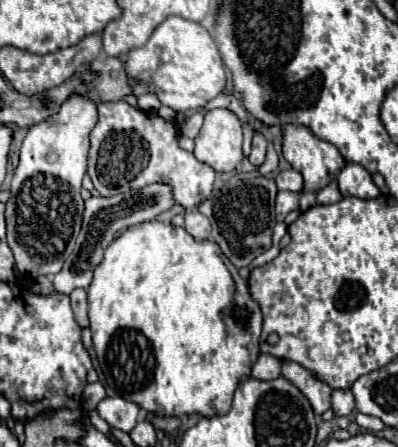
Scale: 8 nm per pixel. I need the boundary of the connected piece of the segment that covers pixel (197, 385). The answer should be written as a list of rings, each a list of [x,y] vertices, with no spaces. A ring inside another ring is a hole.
[[[149,220],[149,222],[141,222],[137,226],[127,228],[125,232],[121,232],[107,248],[105,248],[105,256],[101,260],[101,264],[97,266],[97,270],[93,272],[93,282],[87,290],[87,302],[89,302],[89,320],[91,320],[91,334],[93,334],[93,346],[97,352],[97,360],[101,364],[101,370],[105,374],[107,384],[125,400],[137,402],[141,408],[145,408],[147,412],[159,414],[159,416],[177,416],[181,418],[183,414],[201,414],[201,416],[209,416],[209,414],[227,414],[229,406],[233,402],[233,392],[239,386],[239,382],[243,378],[247,378],[251,374],[251,368],[259,356],[259,338],[229,338],[227,336],[227,324],[223,318],[223,332],[217,332],[217,322],[221,322],[221,314],[223,310],[231,304],[235,294],[235,282],[223,262],[221,248],[213,242],[213,240],[205,240],[205,242],[197,242],[185,228],[181,226],[173,226],[173,224],[165,224],[159,220]],[[201,306],[205,308],[205,314],[211,318],[211,322],[201,322],[201,318],[197,318],[197,314],[193,314],[193,308]]]

